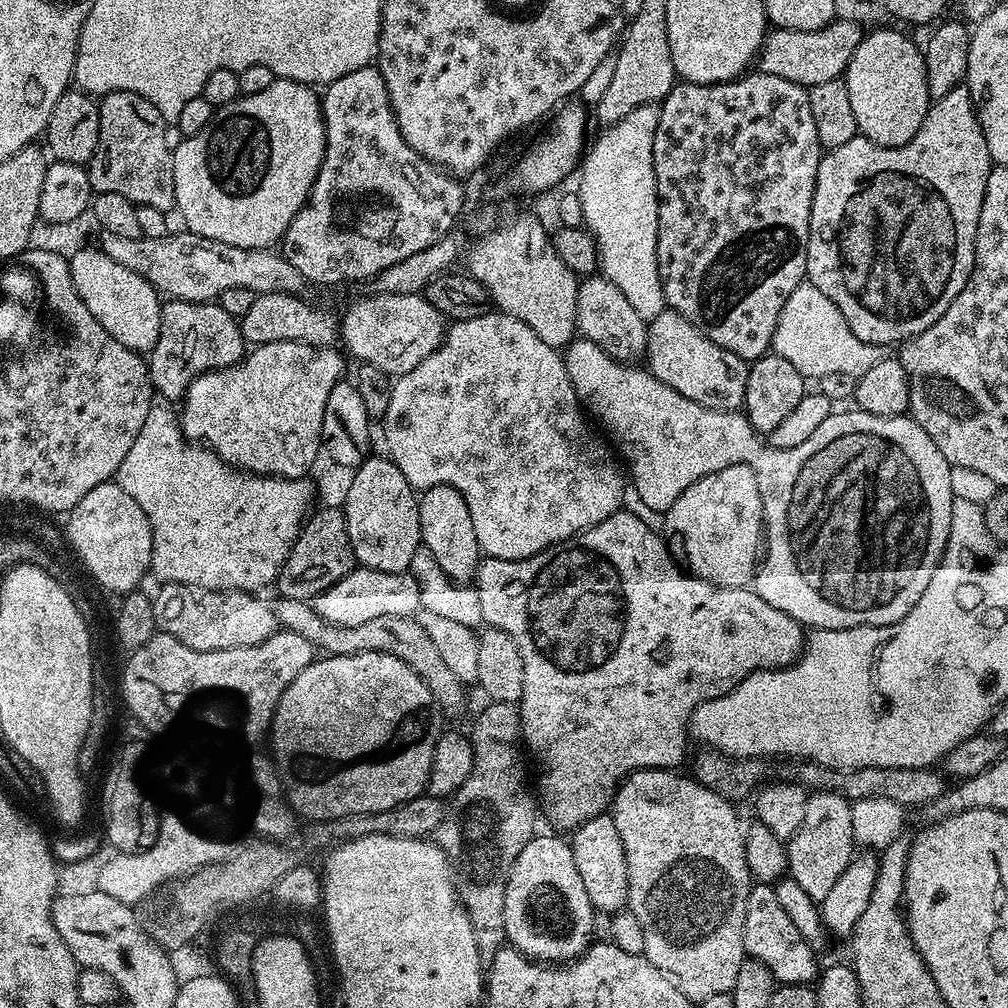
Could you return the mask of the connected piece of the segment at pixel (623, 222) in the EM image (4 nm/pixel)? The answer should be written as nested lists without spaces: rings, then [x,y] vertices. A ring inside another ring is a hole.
[[[643,104],[638,110],[630,110],[626,118],[617,124],[607,125],[596,141],[591,141],[586,155],[578,168],[580,185],[578,191],[582,202],[584,224],[596,240],[596,249],[600,255],[599,271],[622,294],[626,294],[630,306],[646,322],[664,311],[666,305],[662,294],[662,282],[658,274],[658,198],[656,197],[656,179],[654,178],[654,134],[658,130],[660,117],[659,104]]]

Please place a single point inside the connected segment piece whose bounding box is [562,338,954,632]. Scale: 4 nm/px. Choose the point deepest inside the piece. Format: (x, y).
(856, 518)

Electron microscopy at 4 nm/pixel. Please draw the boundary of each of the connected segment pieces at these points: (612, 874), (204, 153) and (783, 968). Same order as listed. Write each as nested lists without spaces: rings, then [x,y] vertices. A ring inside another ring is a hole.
[[[611,815],[595,816],[571,833],[570,843],[574,854],[574,866],[578,866],[578,874],[586,886],[586,894],[590,894],[593,909],[598,912],[618,912],[628,903],[628,867],[626,866],[626,850],[622,846],[622,838],[618,838],[618,826],[614,826]]]
[[[276,79],[266,90],[259,94],[240,96],[234,102],[213,111],[210,122],[198,134],[186,136],[172,149],[172,161],[174,162],[174,194],[176,195],[175,211],[180,212],[184,219],[183,227],[202,238],[214,238],[214,242],[226,242],[226,246],[238,246],[239,248],[263,248],[271,249],[279,245],[284,238],[284,231],[290,226],[290,222],[300,213],[300,208],[308,200],[310,190],[316,181],[318,170],[322,166],[324,147],[326,146],[326,134],[324,133],[324,115],[320,109],[321,97],[315,87],[307,84],[299,84],[293,80]]]
[[[756,882],[749,887],[746,922],[744,923],[744,951],[751,959],[762,962],[766,970],[770,970],[777,985],[811,985],[817,979],[817,953],[808,945],[806,938],[798,934],[786,910],[782,910],[776,889],[771,883]]]

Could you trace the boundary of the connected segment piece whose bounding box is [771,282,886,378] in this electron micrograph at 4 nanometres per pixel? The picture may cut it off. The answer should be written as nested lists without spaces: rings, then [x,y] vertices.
[[[807,282],[798,285],[794,294],[786,298],[786,306],[774,330],[771,351],[786,358],[786,362],[806,378],[826,374],[850,374],[858,378],[886,356],[881,345],[862,342],[862,338],[850,330],[846,318],[842,318],[842,310],[838,310],[838,306],[834,306],[818,286]]]

